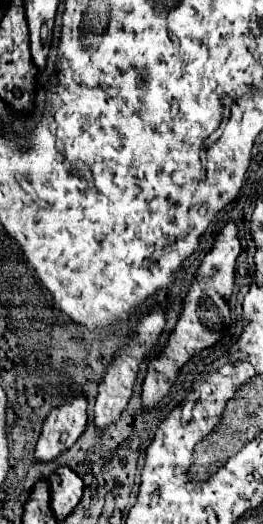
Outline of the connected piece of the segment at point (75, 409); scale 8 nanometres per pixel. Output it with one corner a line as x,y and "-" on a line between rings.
73,399
69,405
53,409
43,423
41,437
37,441
35,457
39,463
53,461
59,453
67,451
87,425
87,401

